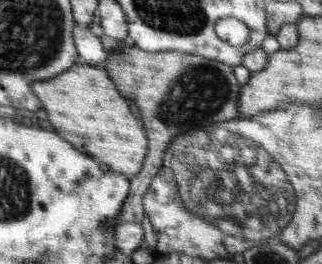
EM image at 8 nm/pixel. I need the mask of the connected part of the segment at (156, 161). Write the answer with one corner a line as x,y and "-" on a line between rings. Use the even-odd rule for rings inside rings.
133,46
117,55
110,55
102,66
116,82
118,89
126,93
126,97
134,99
134,103
140,107
146,138
150,141
144,166
131,179
132,191
125,201
124,211
118,217
122,223
140,223
145,212
142,205
144,192
162,167
169,144
186,132
238,117
242,86
234,75
232,65
217,60
204,60
201,56
184,52
147,53

